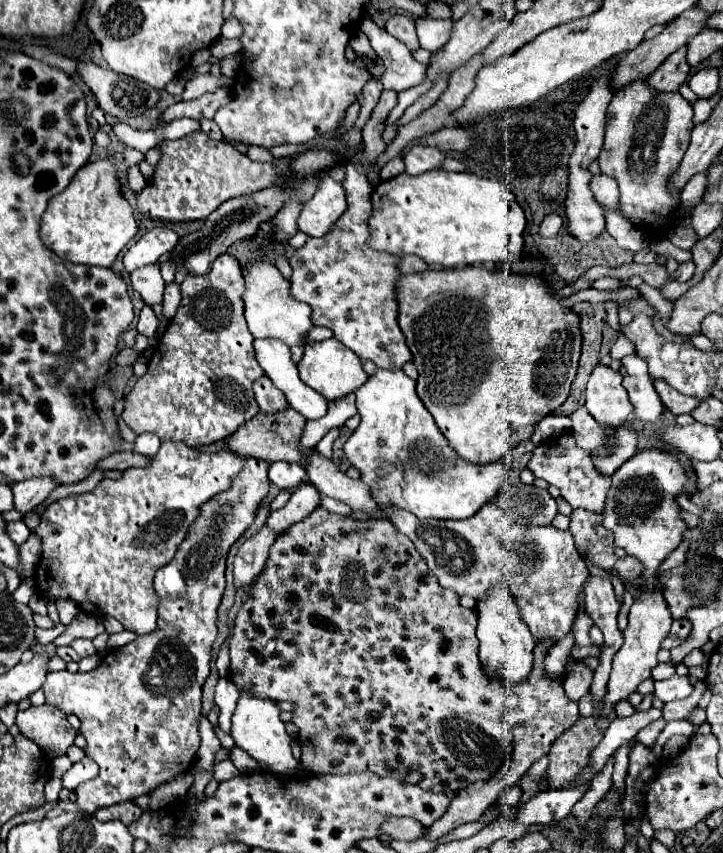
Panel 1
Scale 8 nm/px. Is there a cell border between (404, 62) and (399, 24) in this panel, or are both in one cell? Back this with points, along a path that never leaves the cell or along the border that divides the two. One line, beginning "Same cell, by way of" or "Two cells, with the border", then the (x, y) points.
Two cells, with the border (384, 27), (392, 37), (401, 41), (401, 44), (406, 45), (413, 52)

